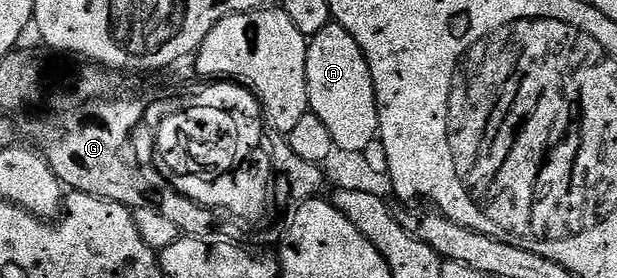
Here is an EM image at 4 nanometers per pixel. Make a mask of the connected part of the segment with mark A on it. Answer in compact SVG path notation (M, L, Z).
M331 24L313 35L306 48L306 83L308 84L309 113L320 116L332 136L335 147L347 152L369 151L378 138L378 101L374 95L374 81L360 44L343 26Z

